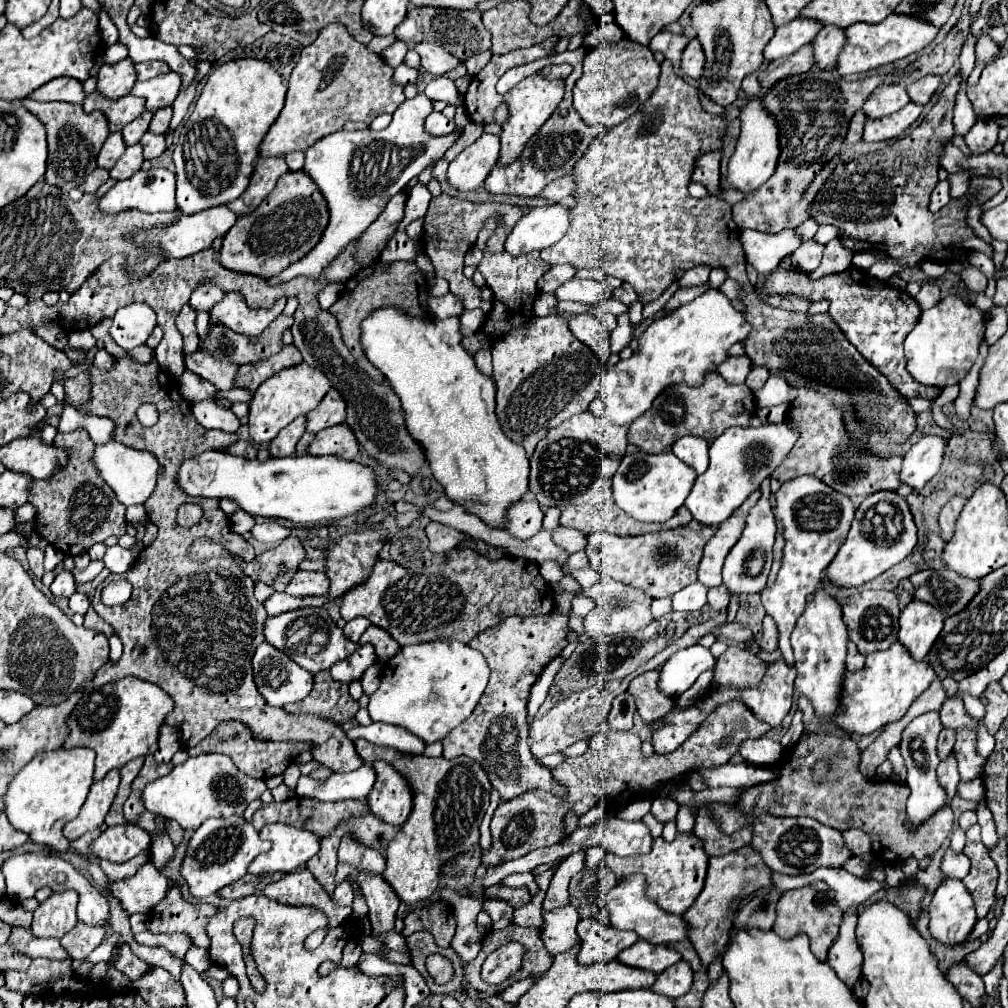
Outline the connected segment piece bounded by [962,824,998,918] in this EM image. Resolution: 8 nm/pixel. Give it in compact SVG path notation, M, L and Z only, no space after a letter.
M978 824L966 830L966 846L964 854L970 858L972 868L968 876L962 880L966 890L972 894L974 904L976 904L976 914L978 918L984 918L992 906L994 892L996 892L996 878L998 870L994 860L990 858L988 850L984 848L980 834L978 834Z

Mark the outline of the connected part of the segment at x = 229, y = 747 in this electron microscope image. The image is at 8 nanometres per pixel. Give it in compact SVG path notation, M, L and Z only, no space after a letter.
M224 722L218 724L218 728L204 738L198 746L188 748L190 756L198 756L204 752L218 752L218 754L226 754L234 760L234 764L248 776L254 778L272 778L282 774L300 752L304 752L304 744L274 744L274 742L260 742L260 740L252 740L252 734L248 732L248 728L244 728L244 724L236 724L236 722Z

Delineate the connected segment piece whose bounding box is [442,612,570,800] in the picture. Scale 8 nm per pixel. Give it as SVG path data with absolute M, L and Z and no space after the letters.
M558 612L532 618L510 616L496 628L484 630L470 642L472 648L484 654L492 674L486 692L482 694L472 716L444 738L442 756L446 760L468 756L480 762L490 778L492 788L502 796L502 800L512 800L532 788L548 788L564 796L564 788L556 784L556 780L552 780L550 770L540 766L530 754L526 702L528 692L544 666L552 658L556 658L568 644L568 630L568 616L562 616Z

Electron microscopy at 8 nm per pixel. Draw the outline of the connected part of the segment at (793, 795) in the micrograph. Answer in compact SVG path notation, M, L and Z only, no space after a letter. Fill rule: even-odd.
M810 734L808 740L798 742L798 746L792 748L792 754L784 756L778 764L778 772L778 780L748 788L736 802L744 812L748 812L748 816L760 816L760 812L772 812L774 816L810 816L840 832L860 828L870 836L876 858L884 858L884 854L920 854L918 860L934 856L952 830L954 814L950 806L934 812L924 824L906 828L908 786L894 780L864 778L858 770L858 746L850 736ZM818 760L830 764L828 780L812 780L812 768Z

